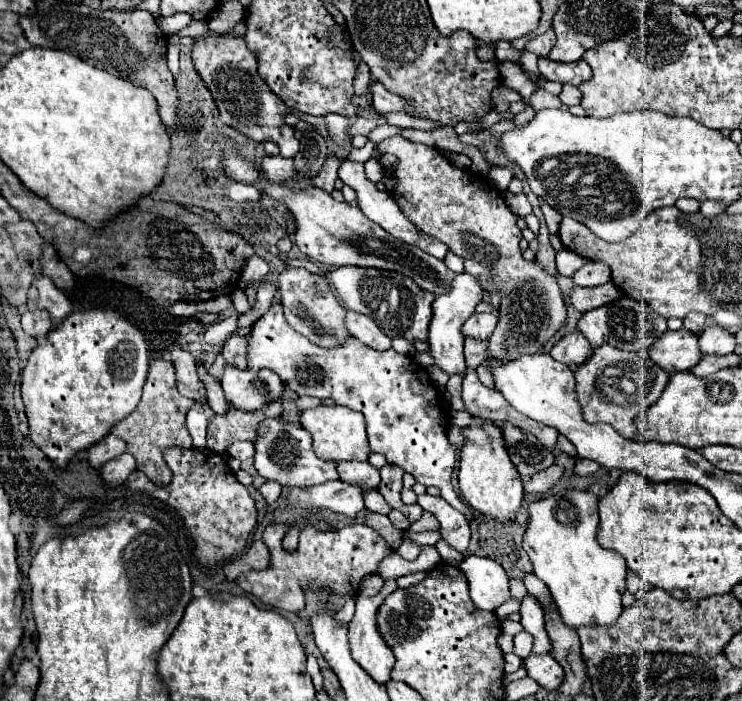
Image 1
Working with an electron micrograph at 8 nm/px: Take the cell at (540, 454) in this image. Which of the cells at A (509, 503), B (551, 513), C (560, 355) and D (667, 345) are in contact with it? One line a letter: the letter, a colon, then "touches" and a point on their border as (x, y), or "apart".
A: touches (507, 452)
B: apart
C: apart
D: apart

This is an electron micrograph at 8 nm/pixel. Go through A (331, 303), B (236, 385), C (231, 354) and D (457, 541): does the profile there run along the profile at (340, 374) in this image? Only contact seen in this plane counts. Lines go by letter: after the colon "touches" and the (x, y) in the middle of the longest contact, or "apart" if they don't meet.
A: touches (305, 335)
B: touches (271, 370)
C: touches (247, 349)
D: touches (455, 508)

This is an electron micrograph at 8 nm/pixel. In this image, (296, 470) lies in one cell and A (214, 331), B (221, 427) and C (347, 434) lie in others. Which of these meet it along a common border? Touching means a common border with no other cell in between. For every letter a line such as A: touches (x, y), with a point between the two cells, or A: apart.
A: apart
B: touches (260, 422)
C: touches (312, 446)

